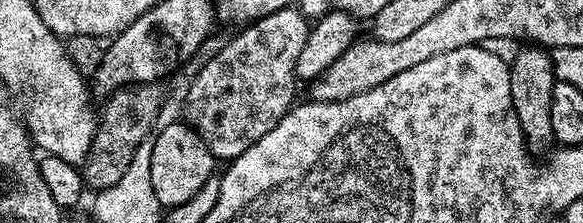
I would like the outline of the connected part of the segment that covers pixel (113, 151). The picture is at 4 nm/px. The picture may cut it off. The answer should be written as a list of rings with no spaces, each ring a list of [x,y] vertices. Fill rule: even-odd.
[[[142,82],[136,86],[120,86],[102,103],[103,114],[98,115],[93,144],[83,161],[83,181],[92,191],[98,192],[117,184],[129,167],[133,154],[145,132],[153,125],[160,108],[165,90],[159,82]]]

